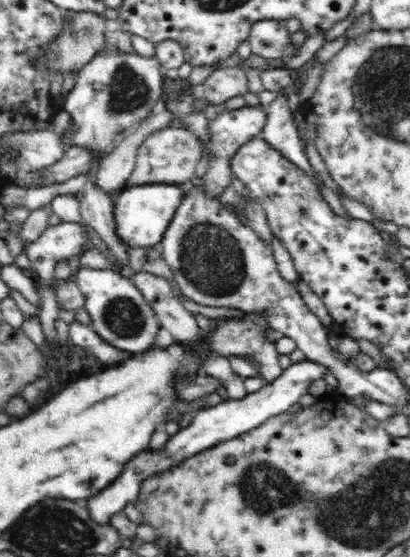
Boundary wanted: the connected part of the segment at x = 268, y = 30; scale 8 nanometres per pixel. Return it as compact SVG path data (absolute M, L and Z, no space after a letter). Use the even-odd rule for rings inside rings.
M260 20L250 30L251 52L266 60L288 60L298 54L298 47L290 41L290 32L285 22Z

